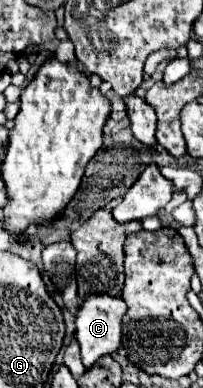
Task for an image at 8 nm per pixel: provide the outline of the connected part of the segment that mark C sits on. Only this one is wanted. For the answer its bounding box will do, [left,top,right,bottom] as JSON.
[76,295,126,367]

